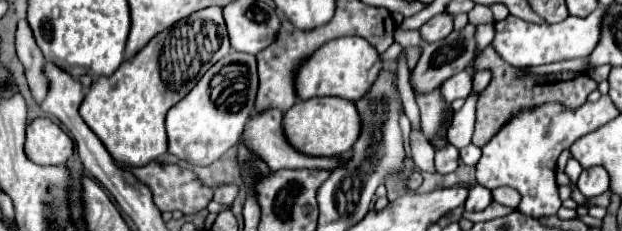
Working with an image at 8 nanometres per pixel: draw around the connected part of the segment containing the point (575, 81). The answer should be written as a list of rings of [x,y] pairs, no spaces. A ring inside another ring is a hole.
[[[487,45],[479,53],[473,69],[475,69],[475,73],[487,69],[493,75],[491,83],[479,95],[479,101],[477,101],[477,121],[475,121],[475,133],[471,139],[471,143],[477,147],[483,147],[509,121],[509,117],[521,109],[535,107],[535,105],[549,103],[549,101],[559,101],[565,107],[575,109],[575,107],[581,107],[585,103],[585,99],[591,91],[597,89],[597,83],[587,73],[557,73],[557,79],[547,79],[545,75],[525,73],[523,69],[511,67],[509,63],[505,63],[497,55],[497,51],[493,51],[493,45]]]

